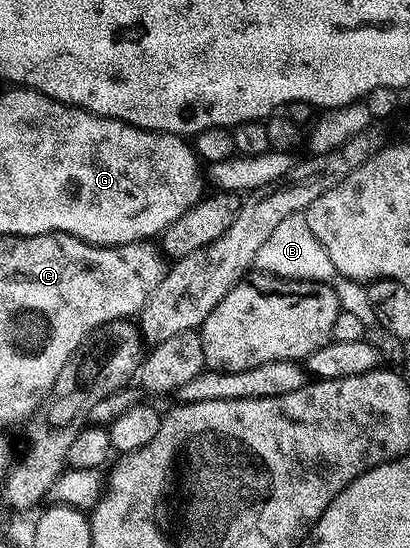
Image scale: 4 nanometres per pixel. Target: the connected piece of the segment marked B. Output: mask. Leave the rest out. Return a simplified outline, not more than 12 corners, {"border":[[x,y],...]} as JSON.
{"border":[[306,213],[269,232],[255,266],[296,282],[326,282],[339,309],[376,325],[367,286],[340,278]]}

